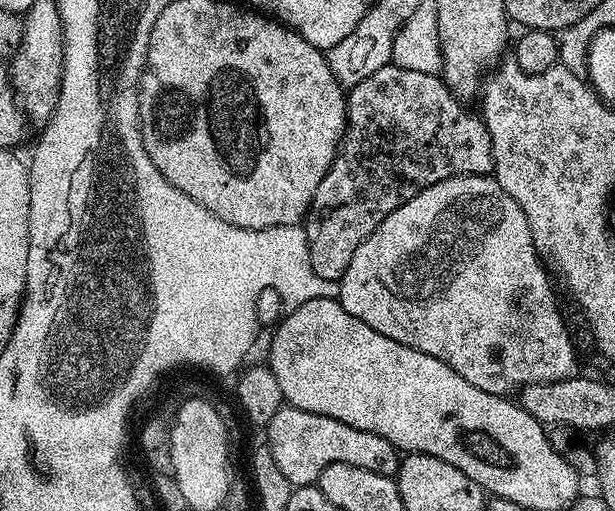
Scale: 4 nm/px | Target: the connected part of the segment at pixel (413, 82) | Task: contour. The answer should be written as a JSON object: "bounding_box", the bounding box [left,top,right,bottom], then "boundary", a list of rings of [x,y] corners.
{"bounding_box":[305,64,493,282],"boundary":[[[394,64],[382,66],[373,76],[361,80],[361,84],[350,87],[347,99],[347,128],[343,135],[343,141],[339,144],[339,152],[335,155],[333,164],[329,172],[325,172],[325,180],[317,184],[317,192],[311,201],[311,208],[307,212],[305,219],[305,229],[307,231],[307,243],[309,244],[309,269],[317,272],[317,276],[323,277],[324,280],[333,280],[338,282],[342,278],[345,268],[349,268],[349,260],[353,260],[353,252],[361,248],[361,244],[389,216],[389,212],[397,209],[405,200],[413,200],[417,192],[437,184],[441,180],[449,180],[457,176],[466,174],[490,175],[493,170],[493,156],[491,155],[491,137],[487,131],[487,124],[482,117],[470,114],[466,110],[464,103],[451,93],[451,89],[443,82],[439,74],[426,74],[425,72],[409,72],[409,68],[401,68]]]}

